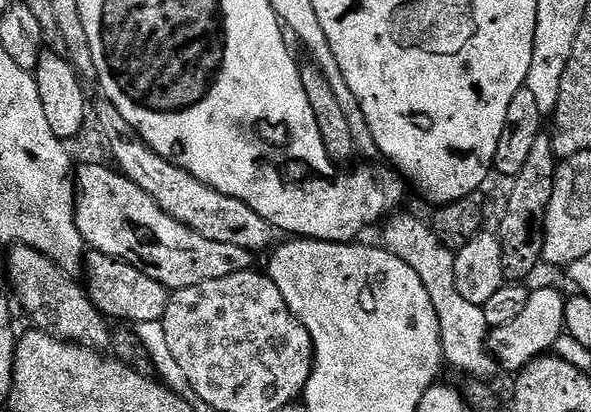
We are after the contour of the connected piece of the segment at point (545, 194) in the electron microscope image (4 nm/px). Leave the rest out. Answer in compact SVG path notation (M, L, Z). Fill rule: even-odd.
M539 144L534 148L533 152L525 164L522 172L514 179L514 188L511 192L509 202L507 204L507 214L503 222L499 236L503 242L503 274L506 281L517 282L531 273L536 266L542 263L544 246L547 243L547 218L549 206L553 200L553 190L556 186L556 176L558 174L559 158L556 158L553 149Z

